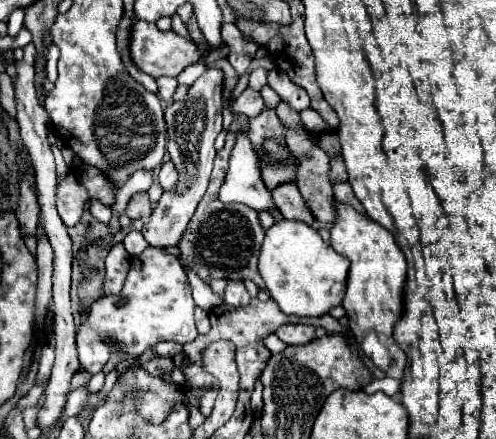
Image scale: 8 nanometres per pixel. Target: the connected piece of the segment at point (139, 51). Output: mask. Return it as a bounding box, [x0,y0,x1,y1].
[130,21,202,77]

